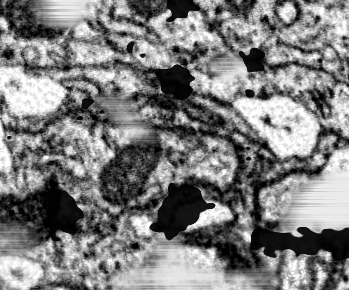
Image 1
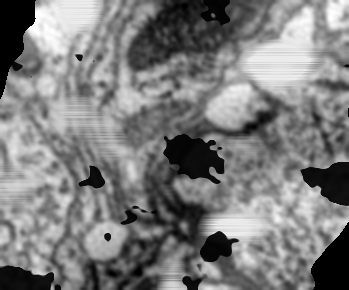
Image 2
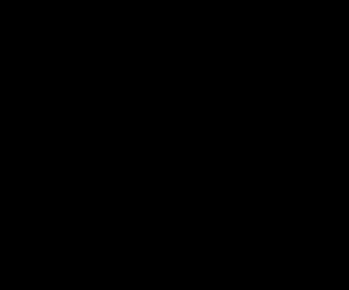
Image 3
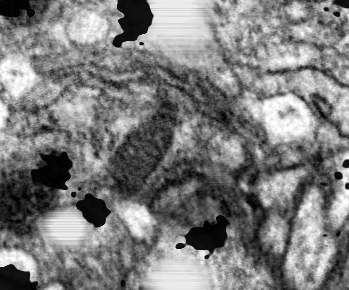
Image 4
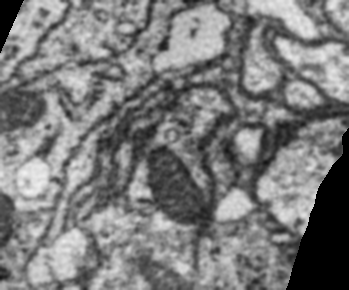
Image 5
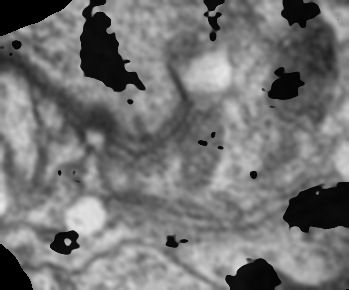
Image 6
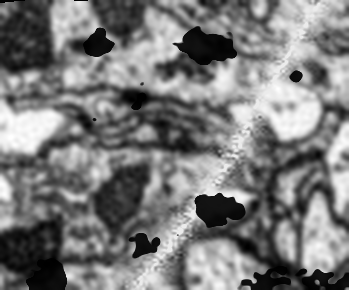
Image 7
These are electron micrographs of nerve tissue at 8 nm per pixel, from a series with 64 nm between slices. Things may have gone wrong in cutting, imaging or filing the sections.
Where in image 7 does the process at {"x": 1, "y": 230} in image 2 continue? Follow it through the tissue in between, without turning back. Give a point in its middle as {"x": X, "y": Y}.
{"x": 259, "y": 8}

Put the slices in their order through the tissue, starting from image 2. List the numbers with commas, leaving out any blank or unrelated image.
2, 6, 4, 5, 1, 7

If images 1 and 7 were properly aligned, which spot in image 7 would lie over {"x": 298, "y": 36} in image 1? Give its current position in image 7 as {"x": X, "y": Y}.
{"x": 279, "y": 29}

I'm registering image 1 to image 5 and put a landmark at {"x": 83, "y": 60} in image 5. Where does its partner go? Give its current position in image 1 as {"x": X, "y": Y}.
{"x": 216, "y": 27}

